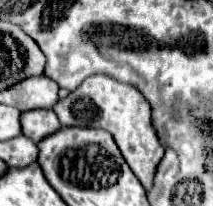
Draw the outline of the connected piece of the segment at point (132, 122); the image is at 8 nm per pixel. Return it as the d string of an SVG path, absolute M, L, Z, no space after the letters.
M94 74L88 76L82 86L70 92L64 100L58 100L52 110L56 112L62 126L88 126L108 130L142 186L146 190L150 188L150 182L154 178L154 166L158 166L162 158L162 144L158 142L158 136L154 134L150 122L150 104L140 90L130 84L122 84L106 74Z

